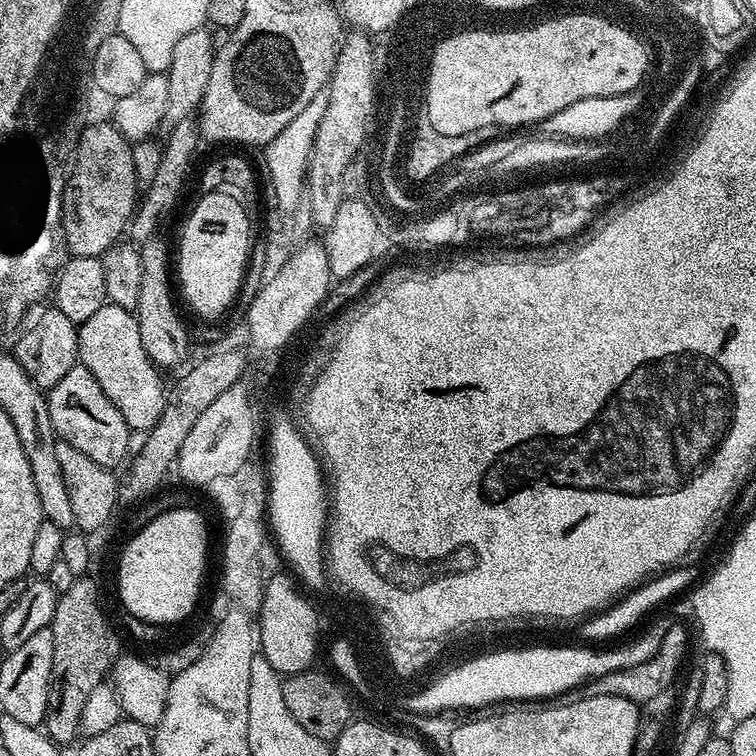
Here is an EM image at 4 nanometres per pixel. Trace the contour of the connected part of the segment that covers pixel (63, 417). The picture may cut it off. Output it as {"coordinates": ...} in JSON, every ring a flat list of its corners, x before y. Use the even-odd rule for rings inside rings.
{"coordinates":[[82,366,72,368,62,377,62,382,58,382,58,386,47,389,46,395,50,422,63,443,74,446,74,450,86,454,90,462,98,462,98,466,103,468,116,470,120,463,125,463,129,455,128,423,126,418,122,418,122,414,118,414,118,406,114,406,114,402,110,402,106,394,102,394,102,386,98,386,90,370]]}

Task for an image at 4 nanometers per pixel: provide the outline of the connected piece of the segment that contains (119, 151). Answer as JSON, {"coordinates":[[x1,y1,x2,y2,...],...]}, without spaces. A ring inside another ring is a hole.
{"coordinates":[[100,122,97,128,84,135,79,167,68,188,67,227,72,248,83,256,102,257,125,235,137,203,138,185,132,144,116,129,115,124]]}

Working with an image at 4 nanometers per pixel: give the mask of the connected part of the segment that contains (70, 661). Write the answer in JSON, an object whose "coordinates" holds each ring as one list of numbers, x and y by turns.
{"coordinates":[[90,576,79,577,73,586,70,586,70,590,61,593,57,597,56,608,54,618,52,619,52,637,54,638,54,655,53,655,53,665,51,667,51,686,50,694,48,695,48,706,47,713,44,716,44,723,42,725,43,731,47,732,48,737,53,740,58,745,67,746,75,736,79,737,81,735,80,731,80,718,82,714,82,709,86,706,86,701,90,698,91,691,94,690,96,686,103,683,105,679,107,670,110,666,110,656,108,660,108,626,106,624,106,618,104,612,100,606,100,598,98,596,98,588,95,582,90,579]]}

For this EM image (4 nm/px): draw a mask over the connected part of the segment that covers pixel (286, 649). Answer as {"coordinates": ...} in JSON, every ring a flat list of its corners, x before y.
{"coordinates":[[277,574,270,578,258,609,260,620,264,623,264,629,258,632,259,655,264,656,266,662,270,662,270,666,274,666,274,670,284,678,307,672,315,665,312,663,316,660,320,620,316,617,315,606,303,594,291,575]]}

